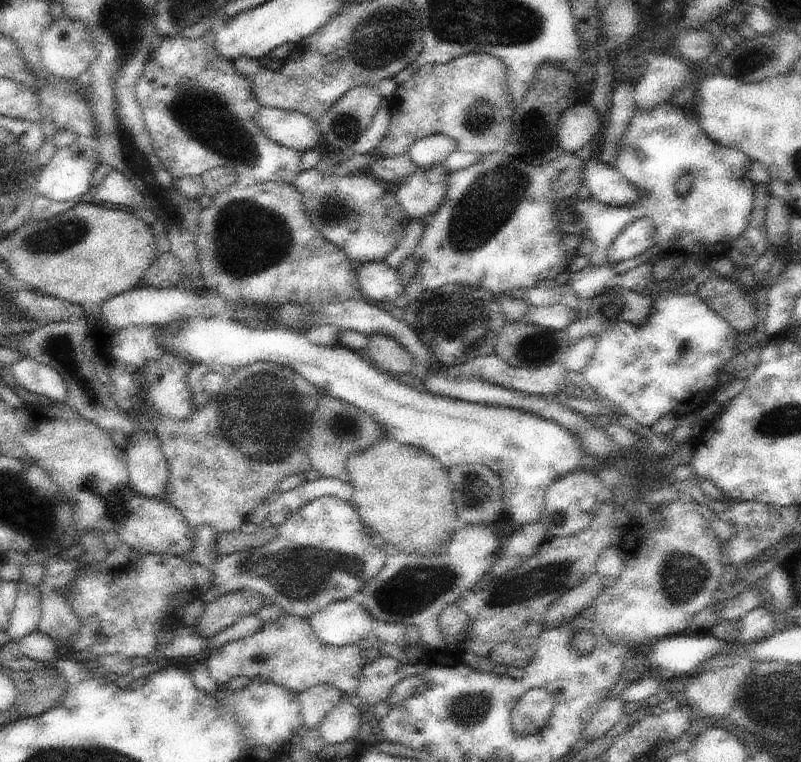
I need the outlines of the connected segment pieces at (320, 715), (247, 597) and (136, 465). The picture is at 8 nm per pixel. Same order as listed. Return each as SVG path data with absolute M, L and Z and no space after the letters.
M318 684L299 693L300 710L304 725L310 728L320 726L326 714L338 706L346 696L332 684Z
M244 588L216 597L205 609L196 624L200 636L215 636L228 626L240 621L243 616L250 616L264 608L266 597L256 590Z
M144 430L136 432L127 438L128 444L123 449L126 454L128 472L133 488L150 498L160 498L168 502L168 480L170 480L170 466L162 452L162 446L156 434Z

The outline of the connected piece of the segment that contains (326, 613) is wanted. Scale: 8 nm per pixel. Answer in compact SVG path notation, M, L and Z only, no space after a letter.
M349 599L332 602L307 620L322 642L338 648L358 645L372 635L372 623L376 622L368 608Z

